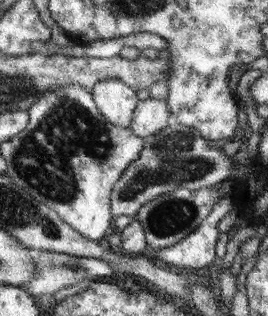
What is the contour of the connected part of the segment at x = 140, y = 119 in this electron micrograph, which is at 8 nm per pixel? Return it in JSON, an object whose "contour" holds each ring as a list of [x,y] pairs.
{"contour":[[[152,98],[141,100],[137,110],[134,111],[130,129],[143,138],[153,136],[168,127],[167,120],[172,115],[166,100]]]}

